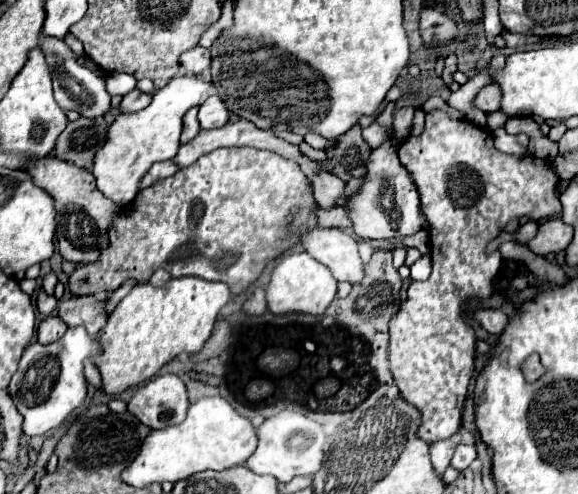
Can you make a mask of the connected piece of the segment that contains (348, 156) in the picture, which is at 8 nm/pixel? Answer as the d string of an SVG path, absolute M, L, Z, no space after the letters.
M353 125L341 139L329 141L327 159L321 161L321 169L337 175L343 181L365 175L365 163L371 147L361 137L361 127Z

